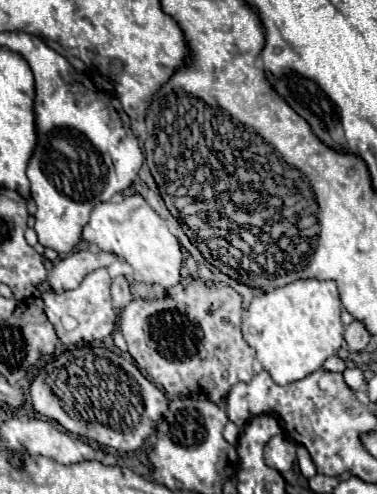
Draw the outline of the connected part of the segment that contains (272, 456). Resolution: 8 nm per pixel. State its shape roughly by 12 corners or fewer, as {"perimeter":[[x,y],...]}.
{"perimeter":[[284,435],[264,447],[266,465],[280,473],[296,461],[296,445]]}

